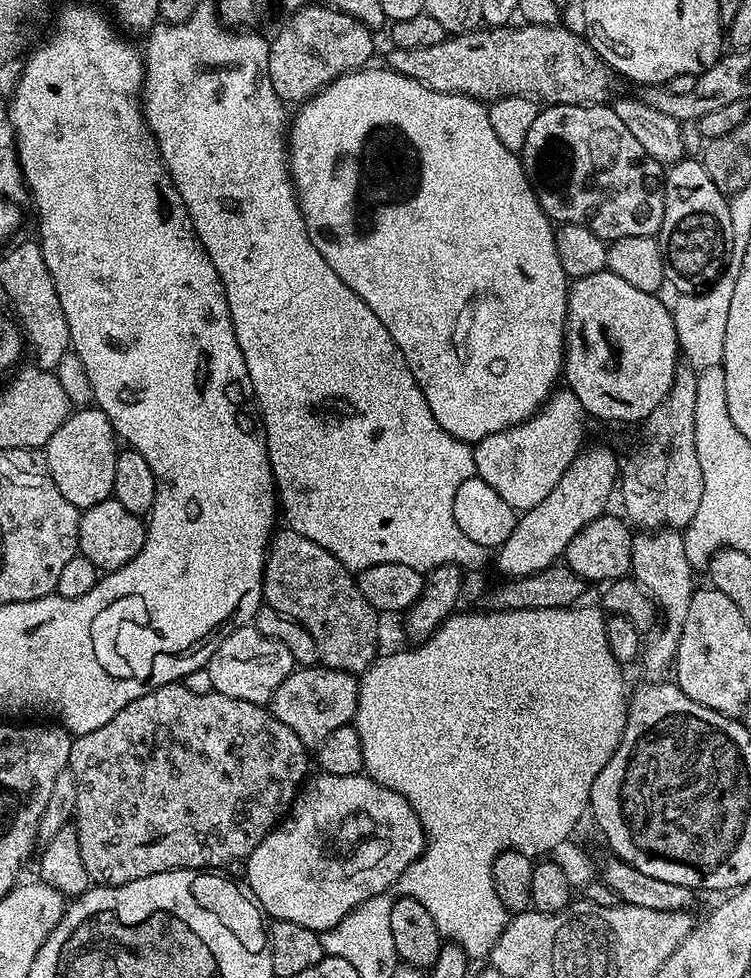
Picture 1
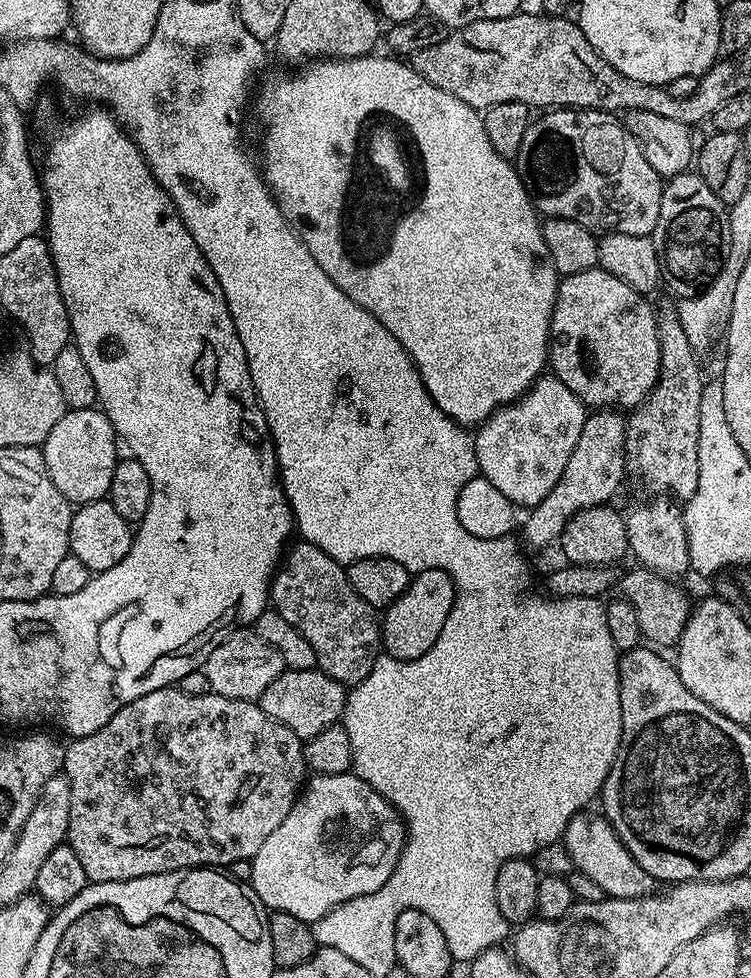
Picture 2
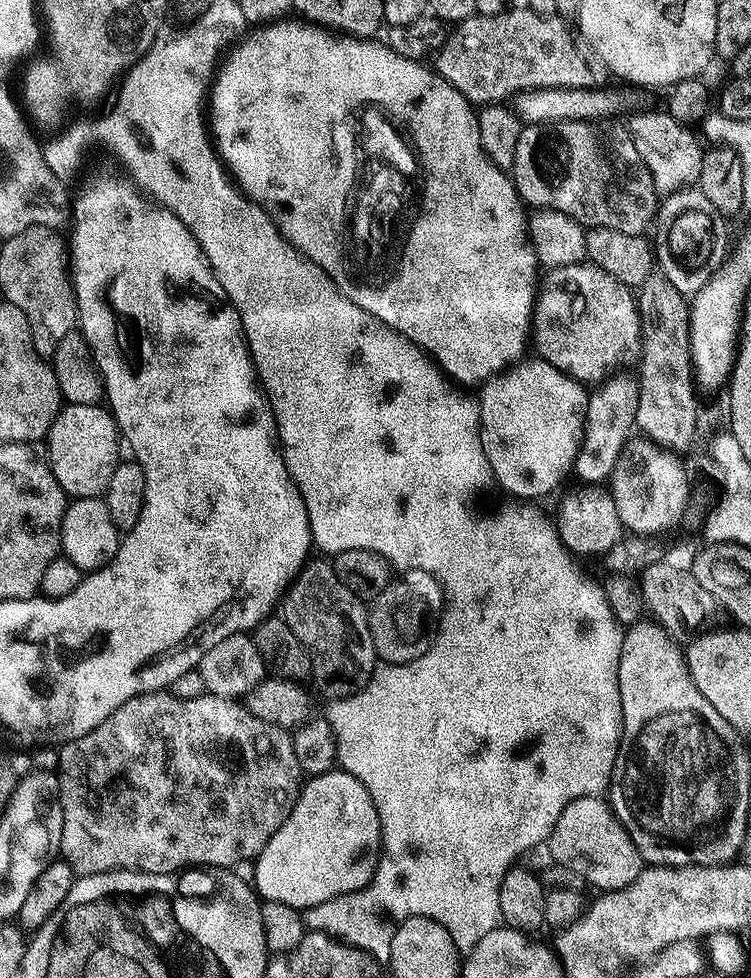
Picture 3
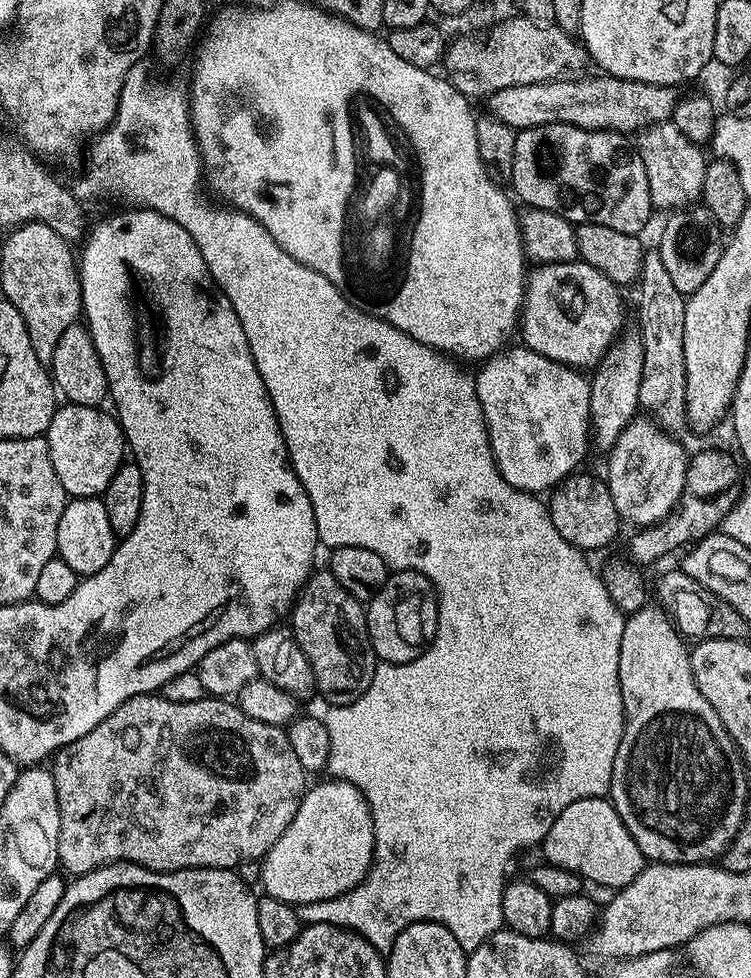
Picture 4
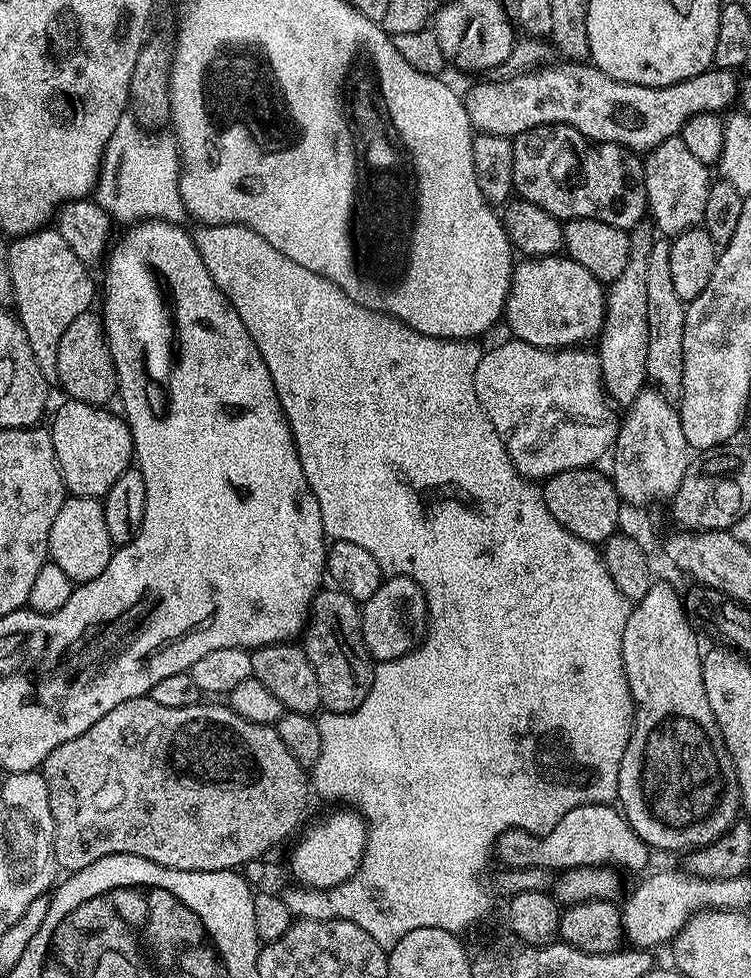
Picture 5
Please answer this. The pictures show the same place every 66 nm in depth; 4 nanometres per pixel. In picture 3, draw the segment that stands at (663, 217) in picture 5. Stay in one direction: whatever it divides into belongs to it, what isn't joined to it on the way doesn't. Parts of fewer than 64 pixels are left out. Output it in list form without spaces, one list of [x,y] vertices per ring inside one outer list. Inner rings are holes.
[[[660,110],[640,112],[637,116],[630,117],[628,124],[626,123],[626,131],[634,142],[634,150],[642,154],[646,170],[650,170],[650,178],[654,178],[657,193],[676,192],[679,188],[687,188],[697,183],[705,149],[700,148],[701,141],[698,136],[696,141],[689,125],[680,124],[667,110]]]

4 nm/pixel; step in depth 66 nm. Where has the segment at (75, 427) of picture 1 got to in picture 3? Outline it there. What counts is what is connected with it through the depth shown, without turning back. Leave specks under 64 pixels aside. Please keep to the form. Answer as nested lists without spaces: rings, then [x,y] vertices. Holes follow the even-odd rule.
[[[65,403],[54,418],[46,437],[46,459],[58,486],[69,497],[100,496],[108,488],[110,474],[121,463],[122,437],[116,419],[107,407]]]

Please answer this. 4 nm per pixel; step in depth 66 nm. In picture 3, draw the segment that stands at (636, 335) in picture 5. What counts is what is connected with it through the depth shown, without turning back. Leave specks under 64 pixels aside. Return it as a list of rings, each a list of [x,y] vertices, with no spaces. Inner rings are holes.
[[[633,379],[626,381],[625,384],[612,383],[616,382],[605,383],[588,398],[584,415],[584,437],[580,440],[580,449],[574,465],[574,476],[577,476],[581,480],[580,484],[584,486],[600,486],[611,477],[622,450],[636,428],[639,383]]]

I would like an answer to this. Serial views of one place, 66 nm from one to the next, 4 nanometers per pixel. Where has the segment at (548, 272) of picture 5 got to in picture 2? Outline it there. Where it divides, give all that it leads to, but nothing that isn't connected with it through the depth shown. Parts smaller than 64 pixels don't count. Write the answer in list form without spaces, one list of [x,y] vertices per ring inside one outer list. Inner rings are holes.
[[[599,266],[590,270],[582,270],[578,274],[570,274],[563,277],[556,291],[556,301],[552,311],[552,331],[550,333],[550,343],[548,345],[548,364],[550,365],[551,375],[557,376],[585,406],[592,410],[635,410],[644,403],[660,377],[660,347],[658,346],[658,326],[656,325],[657,309],[652,308],[652,304],[647,295],[642,292],[634,291],[622,278],[614,278],[605,268]]]

